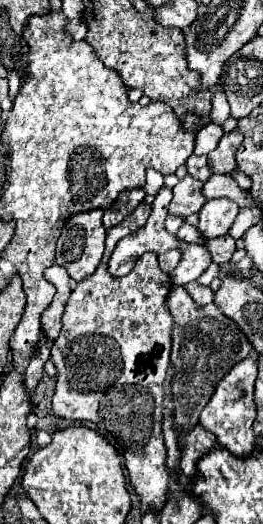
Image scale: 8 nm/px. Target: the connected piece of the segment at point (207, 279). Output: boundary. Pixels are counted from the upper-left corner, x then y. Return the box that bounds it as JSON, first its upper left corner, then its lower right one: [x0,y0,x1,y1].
[197,262,219,286]

